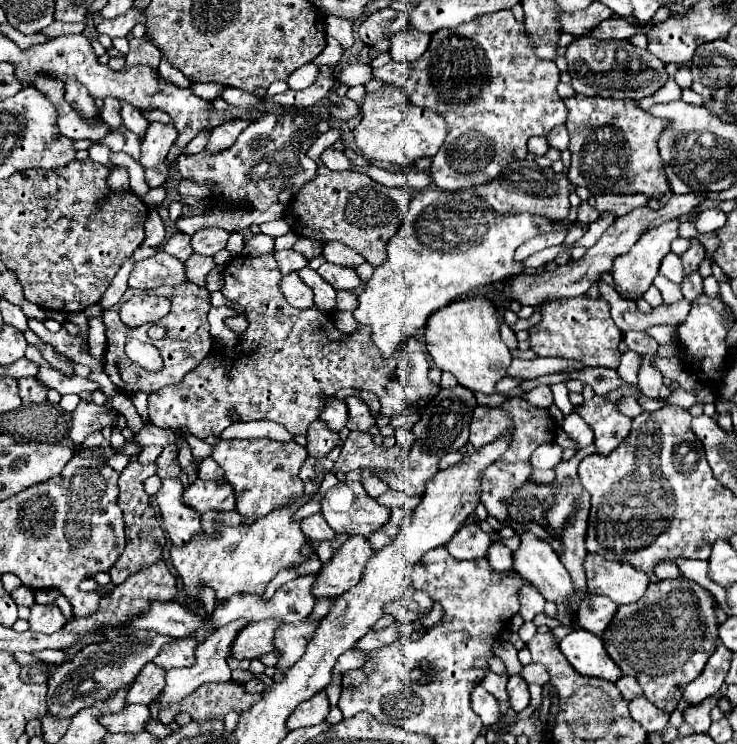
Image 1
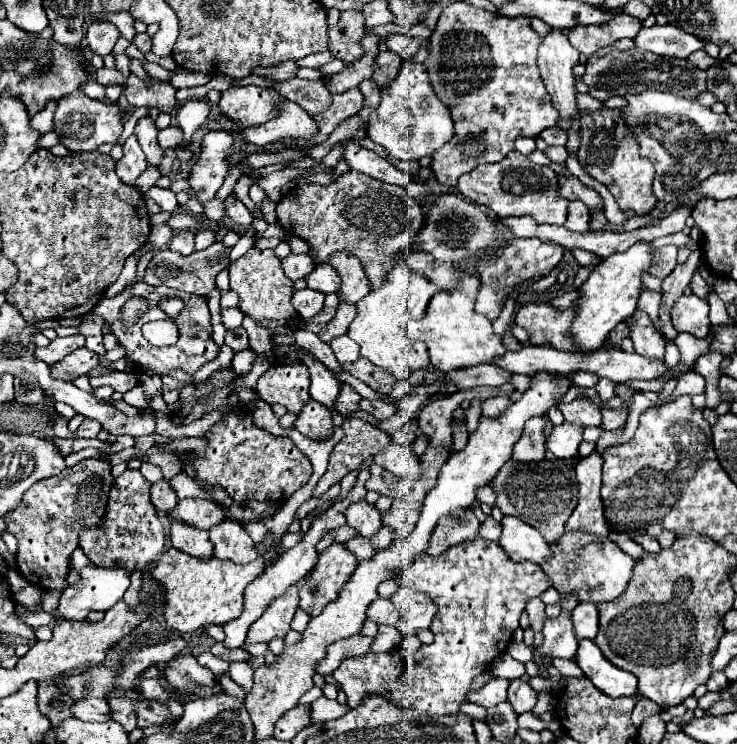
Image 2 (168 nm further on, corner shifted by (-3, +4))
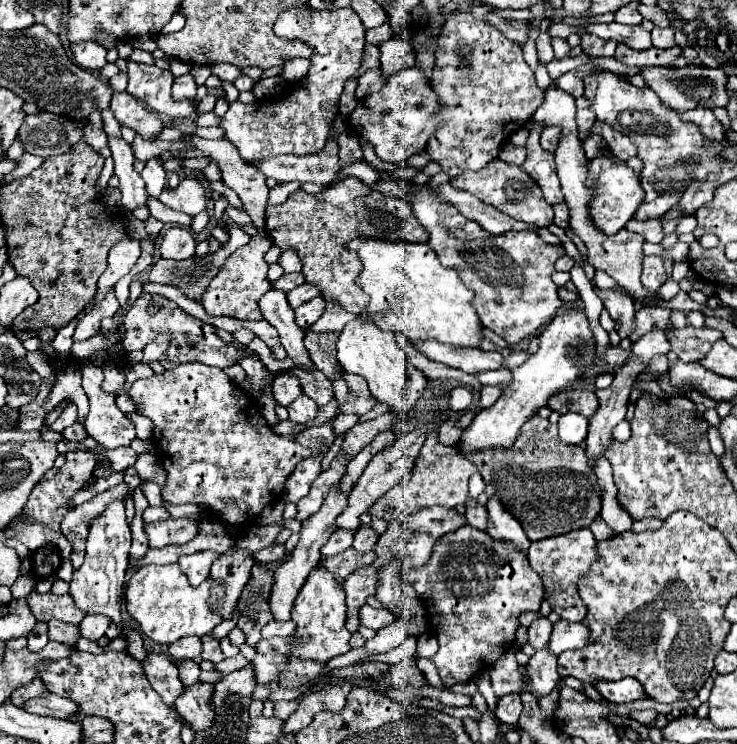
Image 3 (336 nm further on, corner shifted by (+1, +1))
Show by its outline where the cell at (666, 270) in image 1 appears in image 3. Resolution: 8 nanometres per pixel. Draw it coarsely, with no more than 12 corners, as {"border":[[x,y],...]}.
{"border":[[660,256],[644,258],[642,284],[658,290],[666,282]]}

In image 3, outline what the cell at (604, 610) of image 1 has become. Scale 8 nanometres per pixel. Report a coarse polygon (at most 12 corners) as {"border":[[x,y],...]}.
{"border":[[560,619],[553,624],[548,648],[564,650],[586,646],[590,632],[582,622]]}

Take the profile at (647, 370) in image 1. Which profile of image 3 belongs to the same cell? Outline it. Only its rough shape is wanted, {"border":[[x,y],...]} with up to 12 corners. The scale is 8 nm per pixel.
{"border":[[618,290],[596,292],[620,338],[634,328],[634,300]]}

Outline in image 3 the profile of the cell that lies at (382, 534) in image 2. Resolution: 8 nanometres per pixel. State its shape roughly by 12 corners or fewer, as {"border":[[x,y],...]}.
{"border":[[354,548],[322,558],[318,566],[342,582],[354,570],[372,564],[374,552]]}

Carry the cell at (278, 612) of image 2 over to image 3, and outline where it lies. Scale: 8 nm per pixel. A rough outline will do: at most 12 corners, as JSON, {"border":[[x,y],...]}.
{"border":[[336,482],[302,522],[300,540],[276,568],[274,620],[290,620],[294,598],[320,562],[320,548],[348,506]]}

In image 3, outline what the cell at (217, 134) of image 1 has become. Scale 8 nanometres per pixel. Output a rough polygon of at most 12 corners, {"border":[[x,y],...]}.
{"border":[[186,174],[158,200],[178,212],[196,216],[206,208],[202,180]]}

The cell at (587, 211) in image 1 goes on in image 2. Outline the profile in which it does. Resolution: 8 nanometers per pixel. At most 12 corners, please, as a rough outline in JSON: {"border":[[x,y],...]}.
{"border":[[584,203],[568,205],[564,227],[576,233],[590,231],[590,209]]}

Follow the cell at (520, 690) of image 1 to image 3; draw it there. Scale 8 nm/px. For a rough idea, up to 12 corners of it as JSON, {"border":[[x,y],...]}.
{"border":[[520,694],[496,702],[498,722],[516,726],[522,714]]}

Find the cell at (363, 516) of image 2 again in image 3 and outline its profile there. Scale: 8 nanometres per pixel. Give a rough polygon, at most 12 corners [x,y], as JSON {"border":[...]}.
{"border":[[370,526],[358,528],[352,546],[358,552],[370,552],[376,534]]}

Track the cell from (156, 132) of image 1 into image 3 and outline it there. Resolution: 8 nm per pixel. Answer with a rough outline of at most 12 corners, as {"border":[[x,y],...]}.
{"border":[[184,136],[210,154],[223,183],[238,194],[256,230],[264,232],[266,176],[242,162],[228,140]]}

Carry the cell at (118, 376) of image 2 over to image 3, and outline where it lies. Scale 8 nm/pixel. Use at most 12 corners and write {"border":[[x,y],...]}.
{"border":[[220,368],[134,382],[164,502],[244,530],[310,448]]}

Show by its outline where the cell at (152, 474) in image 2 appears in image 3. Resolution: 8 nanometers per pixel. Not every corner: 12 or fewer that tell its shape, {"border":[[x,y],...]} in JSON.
{"border":[[142,484],[144,496],[150,506],[162,506],[160,486]]}

